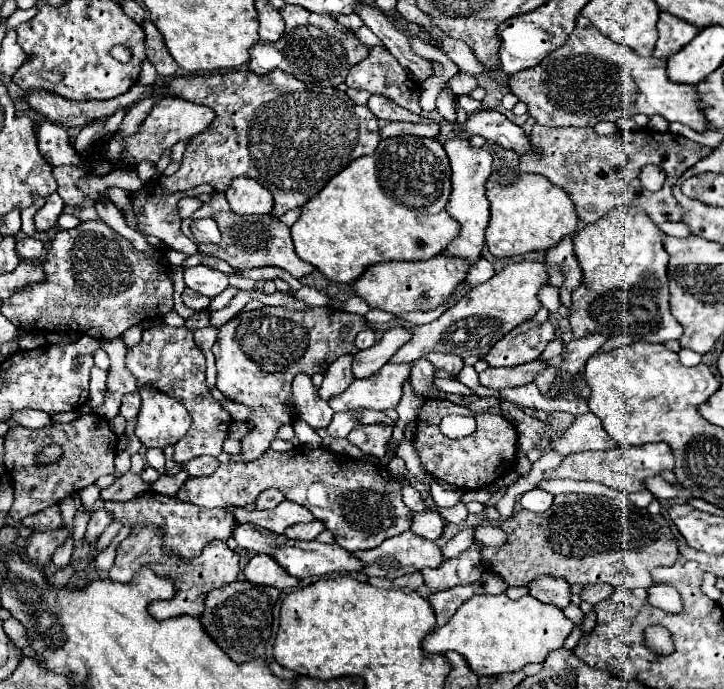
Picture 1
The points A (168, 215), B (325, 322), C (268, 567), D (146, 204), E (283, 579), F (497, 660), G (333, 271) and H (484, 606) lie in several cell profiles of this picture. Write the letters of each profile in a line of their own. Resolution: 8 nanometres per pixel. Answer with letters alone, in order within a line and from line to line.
A D
B
C E
F H
G

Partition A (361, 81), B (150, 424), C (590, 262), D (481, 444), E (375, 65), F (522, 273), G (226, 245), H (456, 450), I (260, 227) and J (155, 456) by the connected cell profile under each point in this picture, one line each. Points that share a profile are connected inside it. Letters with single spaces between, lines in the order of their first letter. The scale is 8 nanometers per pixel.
A E
B
C
D H
F
G I
J

